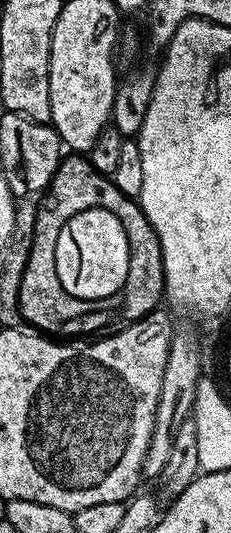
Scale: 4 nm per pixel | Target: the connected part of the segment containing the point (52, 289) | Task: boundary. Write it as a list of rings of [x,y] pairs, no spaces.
[[[50,247],[50,255],[42,255],[42,267],[30,267],[29,263],[27,268],[24,269],[23,280],[20,285],[20,305],[23,320],[29,326],[36,326],[39,332],[54,333],[62,328],[64,325],[84,317],[84,329],[88,333],[98,331],[104,328],[110,321],[110,299],[82,299],[74,298],[62,285],[60,285],[59,274],[56,273],[56,247]]]

